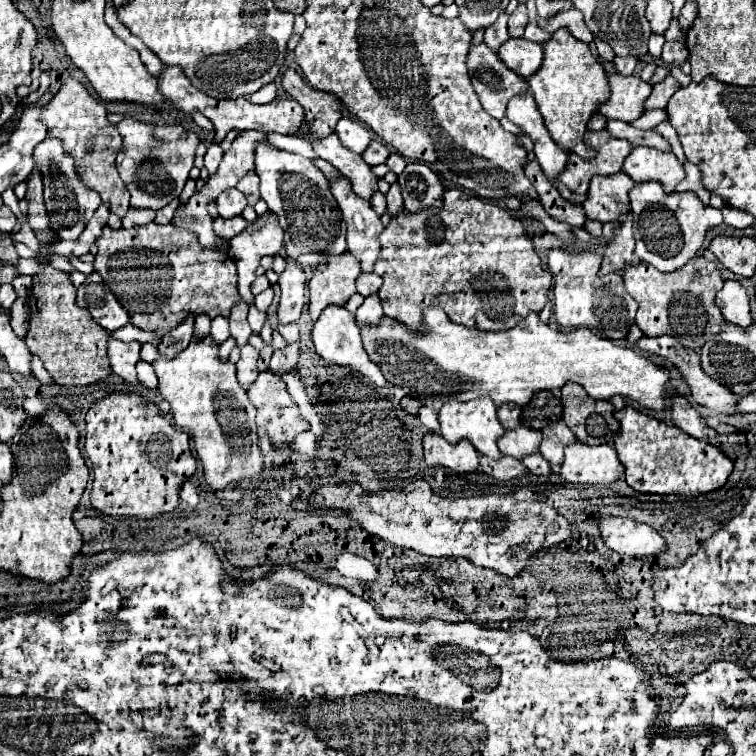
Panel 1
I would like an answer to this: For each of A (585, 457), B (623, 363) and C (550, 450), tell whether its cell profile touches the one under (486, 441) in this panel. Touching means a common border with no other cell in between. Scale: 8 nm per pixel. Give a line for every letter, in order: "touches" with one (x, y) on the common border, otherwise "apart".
A: apart
B: touches (472, 399)
C: apart

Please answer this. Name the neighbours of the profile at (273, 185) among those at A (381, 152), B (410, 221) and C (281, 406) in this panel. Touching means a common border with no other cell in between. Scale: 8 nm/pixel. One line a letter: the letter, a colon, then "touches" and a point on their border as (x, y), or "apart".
A: apart
B: apart
C: apart

